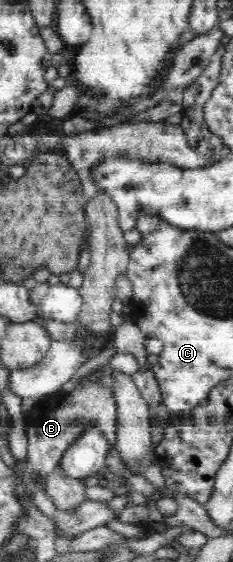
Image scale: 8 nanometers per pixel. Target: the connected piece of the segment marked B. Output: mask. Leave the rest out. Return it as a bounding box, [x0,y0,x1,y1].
[16,352,141,522]

